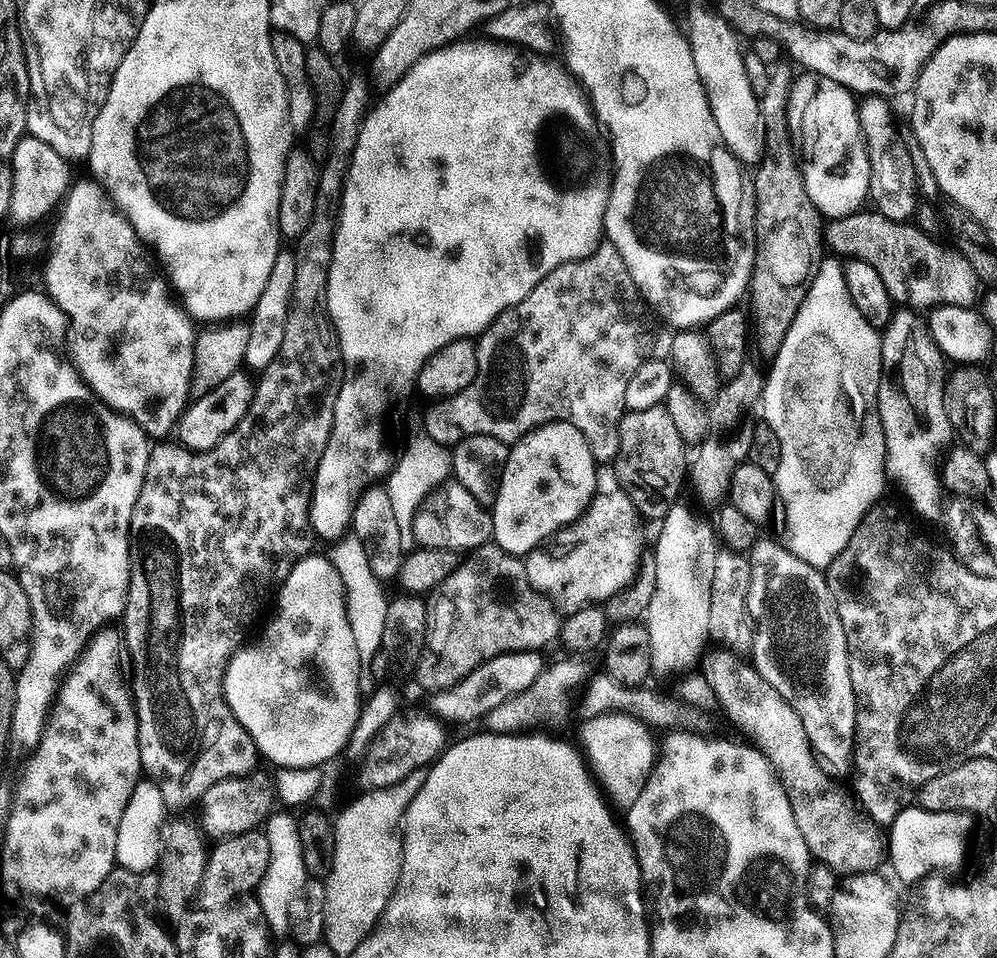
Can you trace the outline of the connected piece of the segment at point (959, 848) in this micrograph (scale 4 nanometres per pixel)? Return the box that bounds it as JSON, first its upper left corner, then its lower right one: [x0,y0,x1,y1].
[888,806,974,884]

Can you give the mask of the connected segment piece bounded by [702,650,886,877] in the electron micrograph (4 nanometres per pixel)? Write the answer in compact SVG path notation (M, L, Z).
M716 650L716 653L712 657L710 656L707 657L708 665L702 668L702 674L717 694L719 709L728 715L729 722L742 735L749 736L749 738L744 738L751 741L754 747L770 762L777 778L780 779L780 785L790 798L790 806L794 810L794 822L798 826L798 830L802 830L802 838L806 838L808 851L819 863L830 866L830 870L834 870L841 877L858 875L860 872L877 871L880 868L879 864L884 864L886 860L885 833L882 831L881 825L875 824L873 820L864 815L858 807L853 793L849 789L847 792L840 785L843 783L837 782L826 771L825 765L813 752L810 742L806 738L806 730L802 730L802 718L798 718L798 714L794 714L794 710L782 698L782 694L778 694L778 690L774 690L774 686L770 686L770 682L766 682L766 678L762 678L762 674L758 674L751 663L744 661L743 664L740 661L743 659L737 653Z

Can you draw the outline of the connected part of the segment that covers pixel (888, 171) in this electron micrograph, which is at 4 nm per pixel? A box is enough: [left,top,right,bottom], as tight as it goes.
[859,95,918,221]

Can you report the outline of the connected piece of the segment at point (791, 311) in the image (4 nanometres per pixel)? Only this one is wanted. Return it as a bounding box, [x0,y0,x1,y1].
[750,63,825,358]

